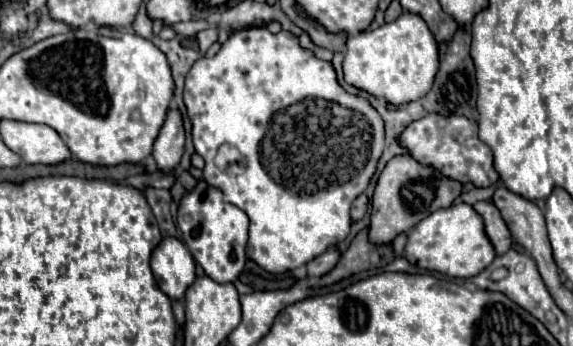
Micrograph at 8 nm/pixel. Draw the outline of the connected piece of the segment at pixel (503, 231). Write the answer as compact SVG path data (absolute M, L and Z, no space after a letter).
M479 201L473 207L485 219L485 231L487 231L487 235L489 235L489 239L491 239L497 255L503 255L511 247L513 237L511 237L511 233L507 229L507 225L505 225L499 209L491 201Z

